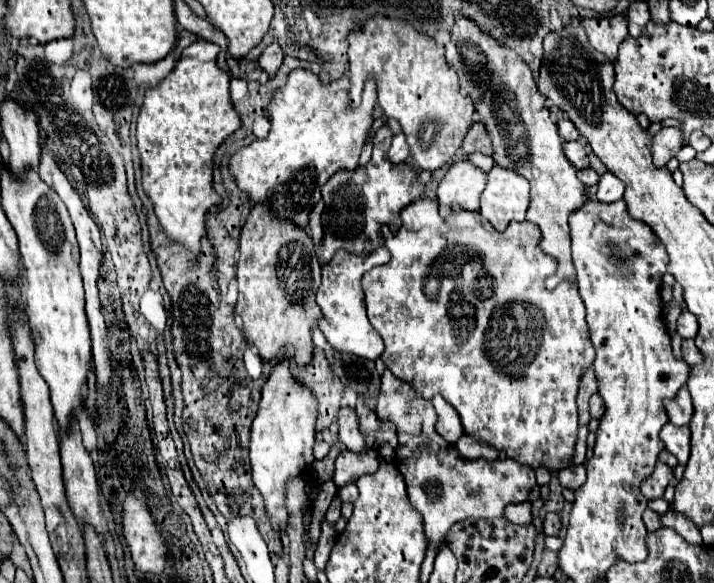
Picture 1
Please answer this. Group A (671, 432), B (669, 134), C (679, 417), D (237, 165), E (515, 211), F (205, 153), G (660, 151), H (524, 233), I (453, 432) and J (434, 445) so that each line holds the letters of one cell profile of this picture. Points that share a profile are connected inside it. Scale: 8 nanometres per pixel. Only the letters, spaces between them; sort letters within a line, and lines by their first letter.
A
B G
C
D
E
F
H
I
J

